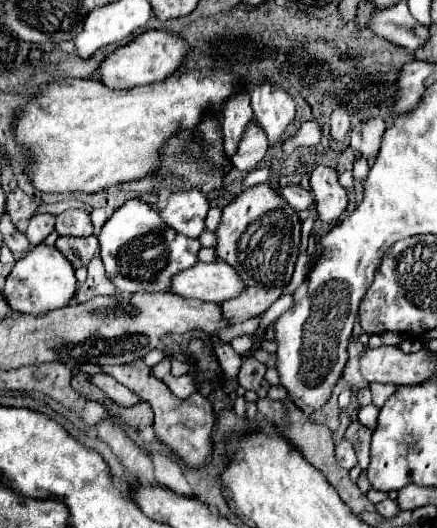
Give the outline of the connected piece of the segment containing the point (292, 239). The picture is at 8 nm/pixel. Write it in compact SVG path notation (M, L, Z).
M268 183L244 189L224 207L222 223L216 229L218 259L230 263L248 283L246 293L222 303L222 313L230 327L262 315L282 295L282 289L290 283L300 251L300 225L298 213L278 195L278 189Z

